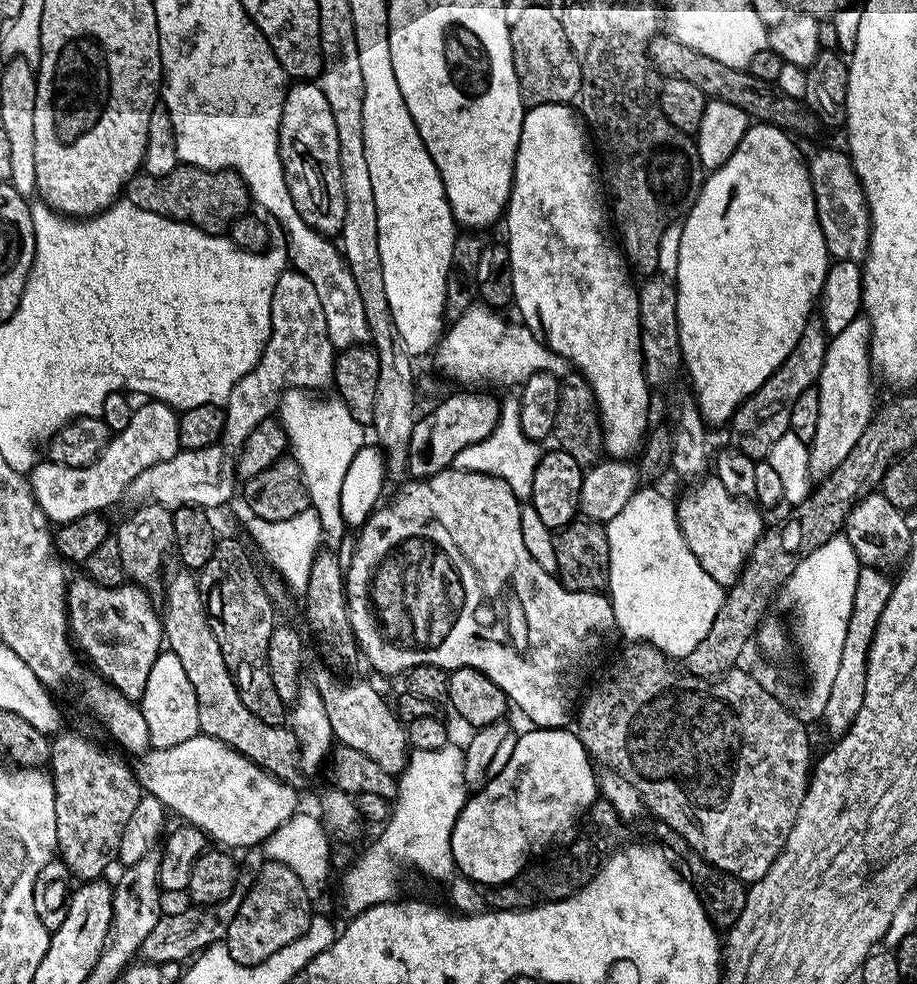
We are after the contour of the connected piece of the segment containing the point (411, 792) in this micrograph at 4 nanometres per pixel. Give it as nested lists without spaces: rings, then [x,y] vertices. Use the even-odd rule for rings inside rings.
[[[450,742],[439,751],[413,749],[397,779],[392,809],[378,838],[344,874],[340,902],[349,915],[360,915],[375,905],[389,903],[395,896],[400,865],[412,866],[449,881],[457,871],[453,858],[453,828],[468,797],[465,780],[465,749]]]

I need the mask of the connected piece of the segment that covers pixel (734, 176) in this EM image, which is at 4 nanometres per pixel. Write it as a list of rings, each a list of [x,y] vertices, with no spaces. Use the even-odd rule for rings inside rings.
[[[756,122],[749,127],[737,149],[730,154],[721,168],[713,171],[700,187],[698,198],[688,209],[679,225],[680,237],[676,245],[676,297],[678,298],[678,334],[680,335],[680,354],[686,376],[692,379],[691,391],[699,405],[700,415],[709,425],[724,424],[731,421],[739,406],[750,394],[754,394],[786,362],[786,358],[798,346],[798,338],[802,338],[802,330],[808,325],[813,315],[812,303],[817,303],[823,290],[824,279],[830,265],[830,257],[826,250],[826,242],[822,238],[822,230],[818,226],[814,194],[808,177],[808,165],[805,157],[800,157],[798,149],[792,145],[793,137],[783,128],[775,128],[773,124]]]

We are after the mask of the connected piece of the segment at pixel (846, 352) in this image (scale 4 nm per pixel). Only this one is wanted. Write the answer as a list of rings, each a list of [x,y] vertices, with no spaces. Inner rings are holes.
[[[864,318],[850,322],[846,330],[829,339],[818,381],[818,426],[808,445],[813,477],[823,478],[838,469],[873,418],[878,401],[876,388],[872,385],[872,355],[868,353],[871,340],[872,327]]]

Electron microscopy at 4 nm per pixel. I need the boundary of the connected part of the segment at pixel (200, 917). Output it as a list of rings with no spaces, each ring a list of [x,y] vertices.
[[[256,845],[245,849],[240,862],[240,871],[237,873],[235,888],[228,898],[214,904],[187,906],[188,908],[182,912],[163,913],[157,926],[154,926],[140,946],[141,959],[150,964],[165,966],[164,964],[172,964],[184,959],[187,961],[210,945],[221,943],[227,937],[230,922],[234,920],[239,906],[242,906],[242,899],[248,893],[248,888],[253,884],[258,870],[264,865],[264,861],[263,847]]]

